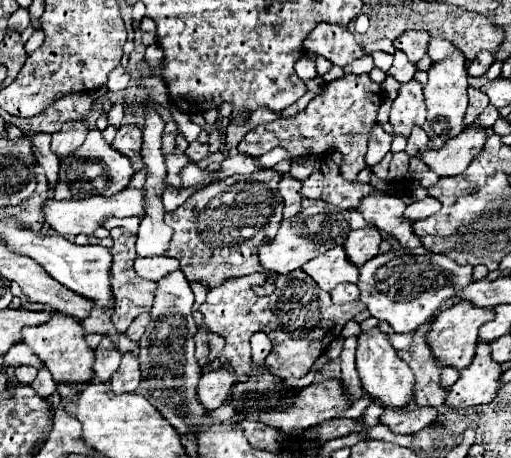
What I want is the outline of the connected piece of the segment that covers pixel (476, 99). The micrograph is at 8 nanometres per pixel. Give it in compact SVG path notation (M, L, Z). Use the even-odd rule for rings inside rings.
M468 88L468 96L470 96L470 106L468 106L468 112L466 112L466 126L472 124L478 114L488 106L488 96L480 92L480 88Z

